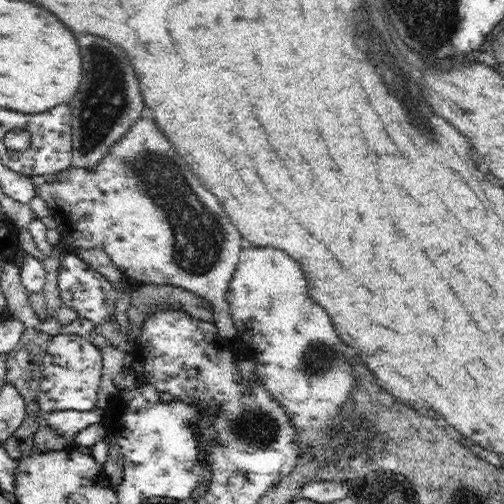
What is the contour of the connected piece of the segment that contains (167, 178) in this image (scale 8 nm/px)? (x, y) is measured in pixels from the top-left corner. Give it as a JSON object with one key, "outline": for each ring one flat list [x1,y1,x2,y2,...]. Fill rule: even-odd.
{"outline":[[140,117,130,127,130,130,113,144,109,153,102,157,102,160,95,166,95,170,86,168,71,168,67,174,67,177,62,177,59,181,53,183,44,182,40,185,39,196,46,202,49,210,52,212,54,220,57,222,57,230,61,234,60,245,65,248,66,252,74,252,76,248,102,248,106,254,109,255,115,267,121,272,122,277,127,280,127,286,137,288,140,285,148,284,172,284,179,286,180,288,186,288,191,290,194,294,202,296,214,307,213,322,220,333,220,336,228,340,234,340,236,337,236,325,234,325,234,319,228,311,228,301,226,301,226,292,228,292,228,284,232,280,234,271,236,270,236,264,239,261,240,239,241,234,239,230,228,220,228,216,224,214,224,210,220,208,218,200,214,198,212,192,208,192,198,176,194,176,194,172,188,168,188,164,184,160,184,157,180,156,174,145,170,144,170,141,166,139,166,136,162,133,162,129,156,124,154,118]]}

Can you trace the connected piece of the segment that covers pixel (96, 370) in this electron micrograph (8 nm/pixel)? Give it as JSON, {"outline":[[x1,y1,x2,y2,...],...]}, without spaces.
{"outline":[[59,334,51,337,43,359,42,379,37,396,42,413,57,411,90,411,98,402,102,378,102,354,88,336]]}

